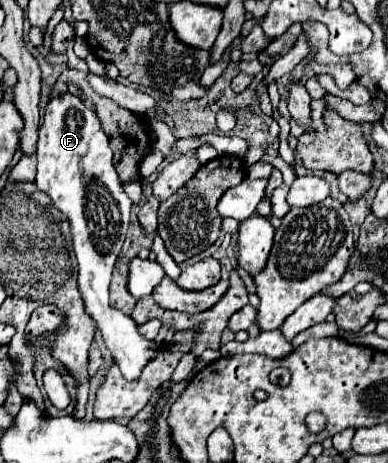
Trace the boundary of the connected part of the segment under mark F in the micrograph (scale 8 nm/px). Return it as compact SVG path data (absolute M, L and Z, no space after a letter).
M63 94L49 100L43 124L39 126L35 184L69 220L73 250L79 264L77 284L87 314L99 328L121 374L127 380L137 380L147 360L157 354L159 346L137 332L133 318L109 306L111 272L129 230L129 210L133 202L117 178L107 134L103 132L97 114L89 110L81 98Z

